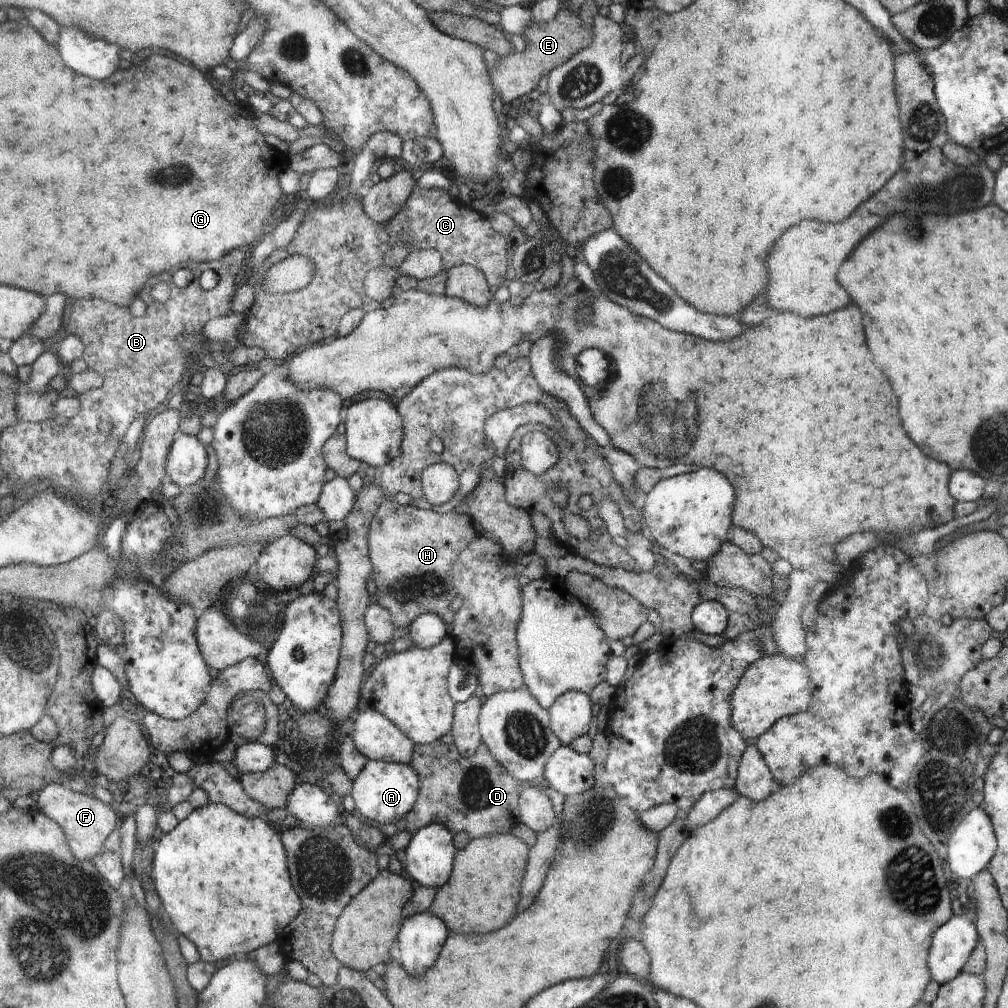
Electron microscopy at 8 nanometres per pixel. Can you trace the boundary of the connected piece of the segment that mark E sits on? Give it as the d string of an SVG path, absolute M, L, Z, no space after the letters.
M581 8L576 13L572 13L569 9L560 9L555 18L548 22L537 23L531 19L526 23L523 35L526 43L525 50L500 57L497 60L498 63L488 69L491 83L495 84L496 92L499 92L500 100L507 111L510 103L516 98L536 88L542 76L566 62L573 54L580 52L592 42L591 28L582 26L580 10Z

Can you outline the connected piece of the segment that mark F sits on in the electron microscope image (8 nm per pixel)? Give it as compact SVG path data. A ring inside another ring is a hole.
M50 783L38 796L38 808L63 825L72 850L80 860L94 861L107 850L106 840L120 820L116 814L118 811L112 805L99 800L96 795L76 792L62 783Z

